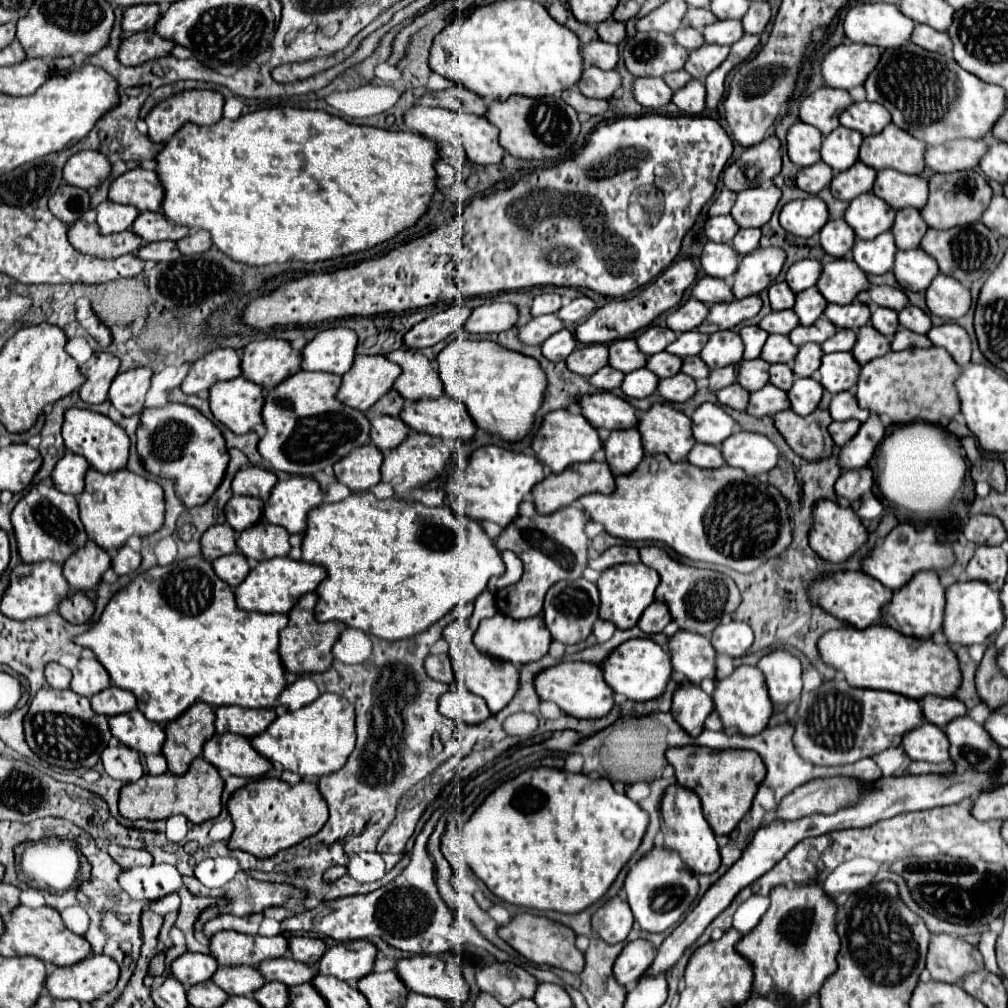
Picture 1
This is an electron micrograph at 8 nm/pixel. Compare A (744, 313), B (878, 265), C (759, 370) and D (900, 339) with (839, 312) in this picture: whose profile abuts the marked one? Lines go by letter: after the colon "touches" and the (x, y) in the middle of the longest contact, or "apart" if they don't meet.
A: apart
B: apart
C: apart
D: apart

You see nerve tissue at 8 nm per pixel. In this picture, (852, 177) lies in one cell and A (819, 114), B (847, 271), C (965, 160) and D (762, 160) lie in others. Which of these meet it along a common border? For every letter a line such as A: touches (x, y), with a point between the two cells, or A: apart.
A: apart
B: apart
C: apart
D: apart

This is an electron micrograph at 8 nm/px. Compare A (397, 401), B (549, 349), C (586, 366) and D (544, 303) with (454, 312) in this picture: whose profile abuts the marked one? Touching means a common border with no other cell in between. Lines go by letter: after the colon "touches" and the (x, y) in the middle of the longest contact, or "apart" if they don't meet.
A: apart
B: apart
C: apart
D: apart

